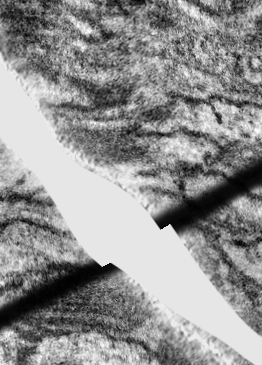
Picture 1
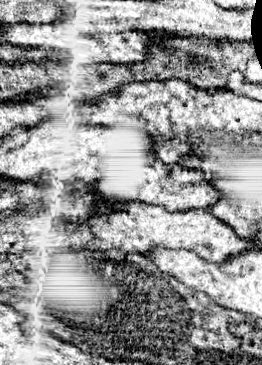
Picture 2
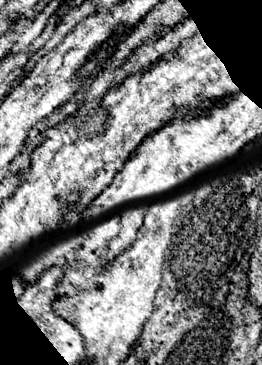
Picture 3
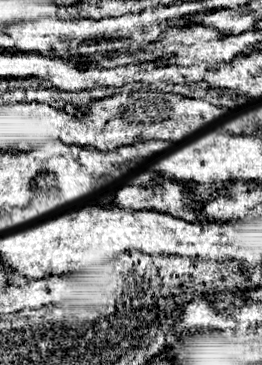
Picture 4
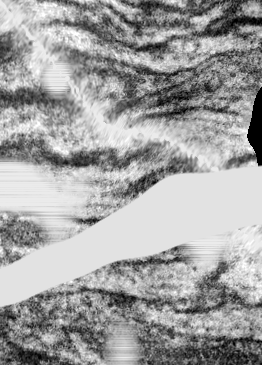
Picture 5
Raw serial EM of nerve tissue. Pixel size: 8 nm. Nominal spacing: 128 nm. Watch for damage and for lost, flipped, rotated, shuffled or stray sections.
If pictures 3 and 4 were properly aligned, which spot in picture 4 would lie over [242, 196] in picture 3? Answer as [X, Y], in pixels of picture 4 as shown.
[191, 287]

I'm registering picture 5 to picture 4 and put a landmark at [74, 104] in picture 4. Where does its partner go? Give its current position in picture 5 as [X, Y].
[181, 77]

